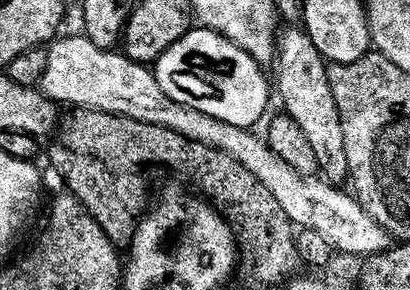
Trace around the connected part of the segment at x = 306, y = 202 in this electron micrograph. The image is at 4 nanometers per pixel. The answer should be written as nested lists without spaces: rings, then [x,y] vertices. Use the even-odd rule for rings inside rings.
[[[84,36],[61,38],[49,43],[40,83],[42,93],[54,102],[67,102],[70,108],[103,110],[124,118],[134,118],[137,122],[163,125],[188,140],[223,150],[233,160],[244,164],[244,168],[248,168],[248,172],[252,172],[252,176],[256,176],[256,180],[260,180],[260,184],[264,184],[264,188],[276,196],[280,208],[284,208],[295,227],[319,230],[337,253],[357,254],[366,258],[389,249],[392,242],[389,231],[367,213],[357,198],[337,185],[324,184],[321,177],[314,176],[308,180],[307,175],[284,164],[284,160],[272,152],[265,137],[258,135],[257,138],[253,129],[228,124],[224,120],[216,120],[216,116],[208,116],[208,112],[176,104],[176,100],[172,100],[172,96],[160,88],[149,65],[133,62],[117,49],[96,48],[96,44]]]

